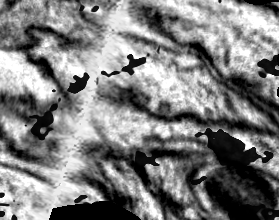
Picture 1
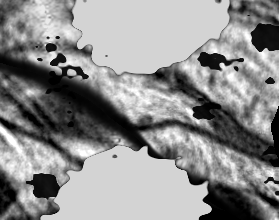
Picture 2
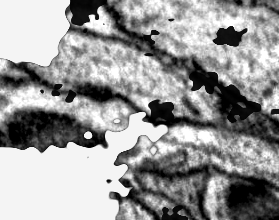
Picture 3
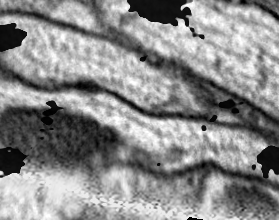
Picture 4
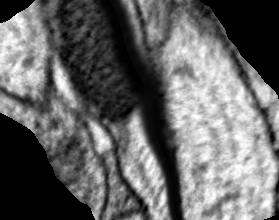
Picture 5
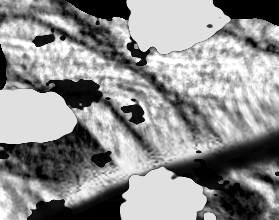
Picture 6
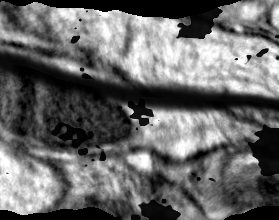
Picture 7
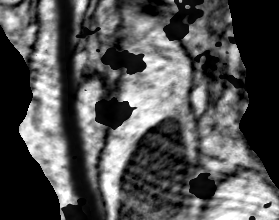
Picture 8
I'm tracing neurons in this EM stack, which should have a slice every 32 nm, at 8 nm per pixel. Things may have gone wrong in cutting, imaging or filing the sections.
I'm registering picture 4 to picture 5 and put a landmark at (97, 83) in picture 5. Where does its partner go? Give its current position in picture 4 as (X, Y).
(78, 142)

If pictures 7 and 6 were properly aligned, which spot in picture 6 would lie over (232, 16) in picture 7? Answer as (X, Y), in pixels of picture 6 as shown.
(261, 34)

